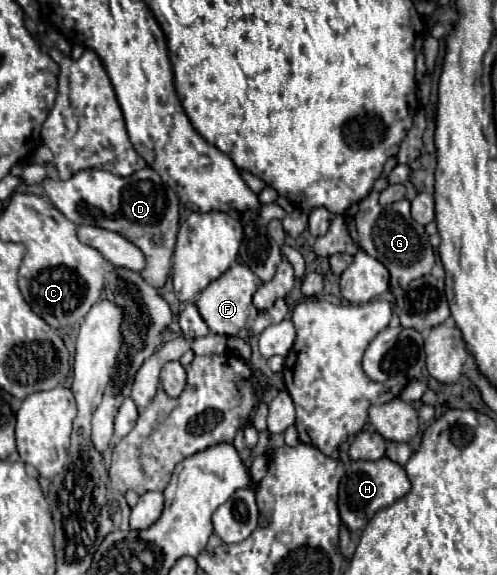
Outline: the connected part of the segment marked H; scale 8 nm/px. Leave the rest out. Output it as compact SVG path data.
M382 457L376 461L350 461L340 481L340 495L338 495L340 517L350 531L360 531L378 509L392 505L408 491L410 491L410 479L404 467L390 461L388 457Z

